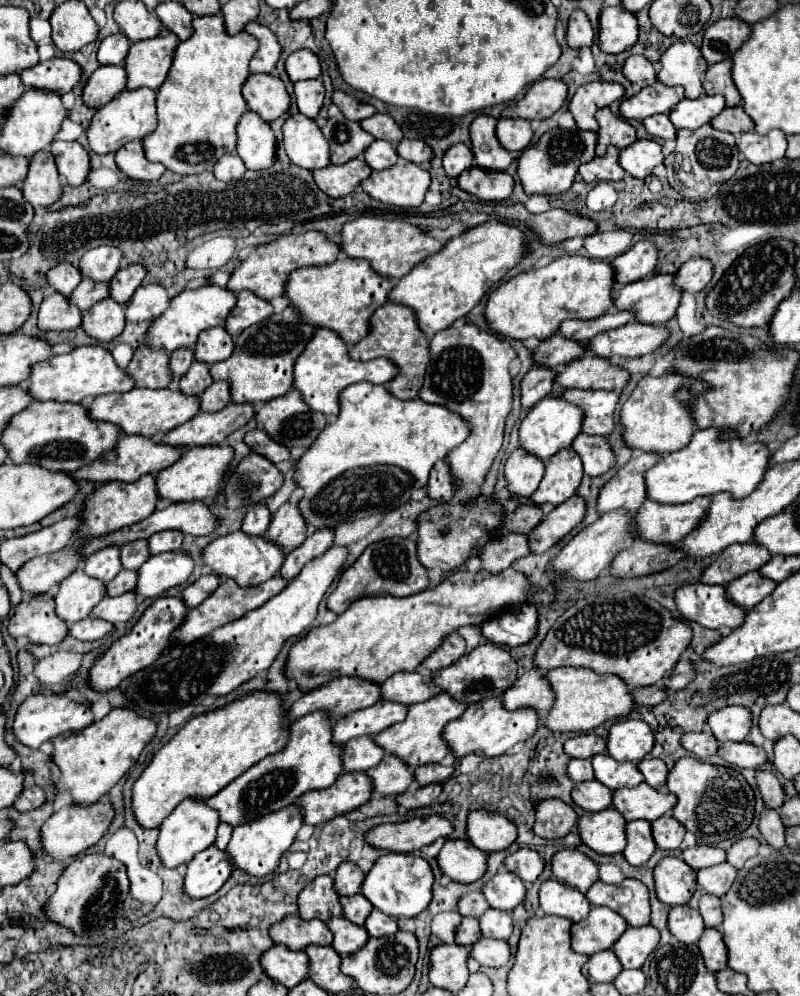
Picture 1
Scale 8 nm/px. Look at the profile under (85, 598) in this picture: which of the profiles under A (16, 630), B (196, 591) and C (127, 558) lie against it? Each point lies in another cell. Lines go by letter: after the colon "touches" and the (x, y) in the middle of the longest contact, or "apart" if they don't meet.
A: touches (54, 611)
B: apart
C: apart

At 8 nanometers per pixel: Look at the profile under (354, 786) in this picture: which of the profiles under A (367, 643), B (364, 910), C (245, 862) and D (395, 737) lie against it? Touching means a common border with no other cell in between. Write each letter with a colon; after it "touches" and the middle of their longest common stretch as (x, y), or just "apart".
A: apart
B: apart
C: touches (300, 811)
D: apart

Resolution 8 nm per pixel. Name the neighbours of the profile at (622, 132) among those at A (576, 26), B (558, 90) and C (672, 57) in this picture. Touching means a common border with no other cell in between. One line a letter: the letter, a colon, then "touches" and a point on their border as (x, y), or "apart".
A: apart
B: apart
C: apart

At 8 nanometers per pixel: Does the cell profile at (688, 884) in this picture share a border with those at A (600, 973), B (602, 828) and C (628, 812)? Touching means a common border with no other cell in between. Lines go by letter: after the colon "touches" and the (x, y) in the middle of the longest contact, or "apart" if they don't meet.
A: apart
B: apart
C: apart

